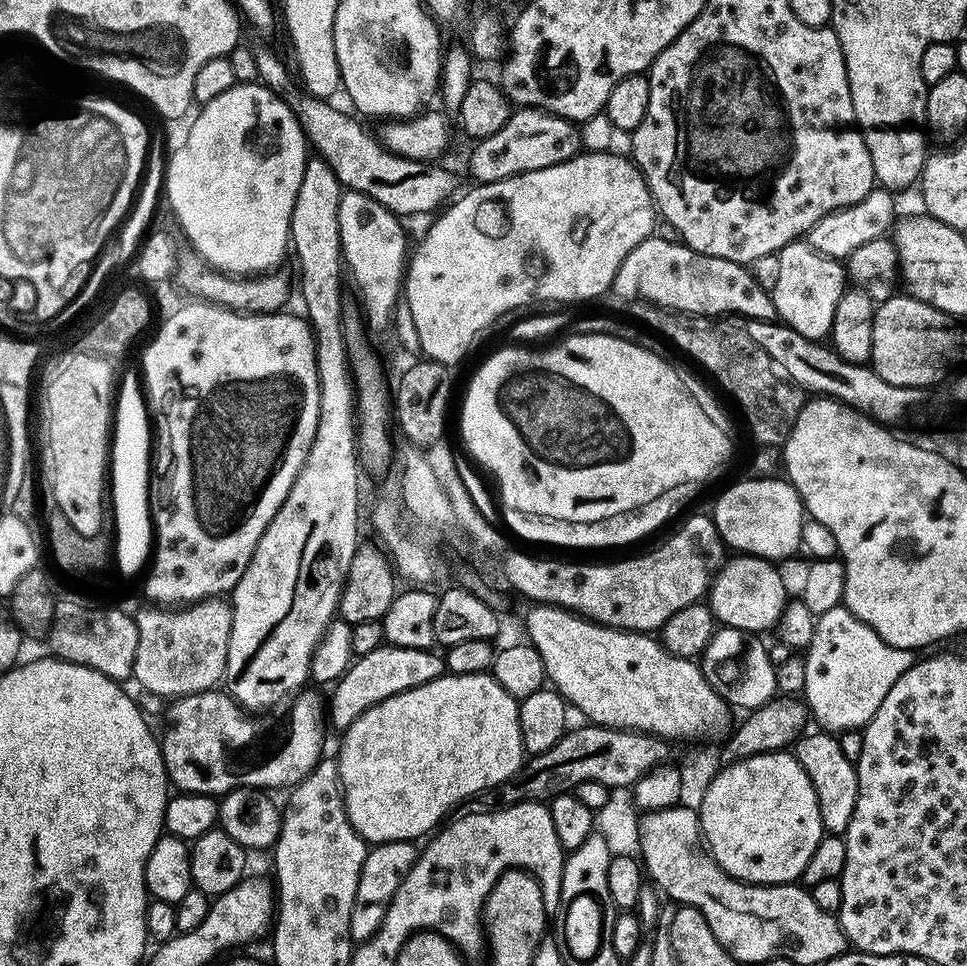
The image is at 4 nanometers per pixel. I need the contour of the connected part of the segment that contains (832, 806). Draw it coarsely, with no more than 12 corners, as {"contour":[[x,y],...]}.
{"contour":[[801,735],[794,755],[825,833],[850,826],[856,766],[835,735]]}

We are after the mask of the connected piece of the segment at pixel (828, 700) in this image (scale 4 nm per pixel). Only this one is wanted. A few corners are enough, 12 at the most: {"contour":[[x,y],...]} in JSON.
{"contour":[[817,638],[802,696],[821,729],[863,729],[914,663],[884,640]]}

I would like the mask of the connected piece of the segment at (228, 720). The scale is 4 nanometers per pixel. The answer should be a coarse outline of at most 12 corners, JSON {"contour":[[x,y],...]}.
{"contour":[[224,690],[173,699],[169,781],[217,798],[299,784],[325,755],[301,691],[273,732]]}

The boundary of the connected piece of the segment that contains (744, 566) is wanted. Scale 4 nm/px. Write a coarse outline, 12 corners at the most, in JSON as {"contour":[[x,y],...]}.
{"contour":[[725,559],[706,593],[723,627],[775,629],[790,593],[775,563]]}

